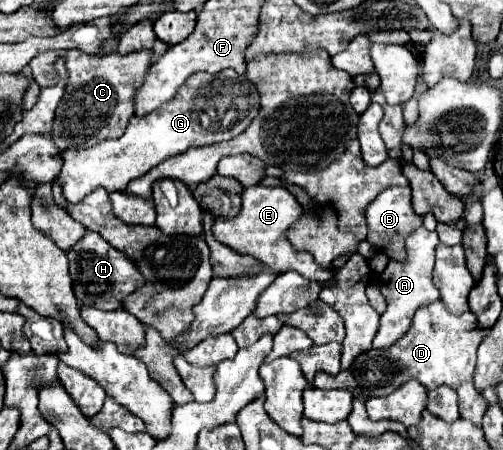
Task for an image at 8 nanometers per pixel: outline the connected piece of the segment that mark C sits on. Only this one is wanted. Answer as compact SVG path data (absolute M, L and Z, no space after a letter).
M67 50L65 62L69 78L63 100L55 110L55 122L51 130L55 146L61 152L71 148L81 150L91 148L107 138L121 138L127 122L135 114L133 96L153 64L151 50L131 52L127 56L119 56L117 52L109 56L91 56L79 50Z

